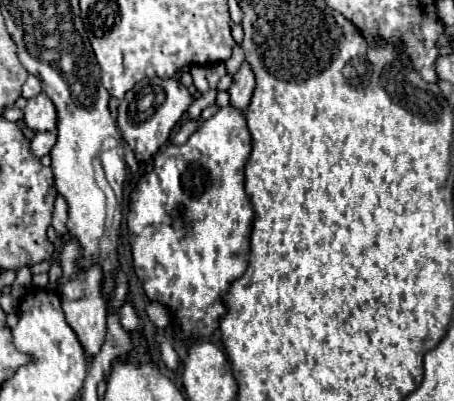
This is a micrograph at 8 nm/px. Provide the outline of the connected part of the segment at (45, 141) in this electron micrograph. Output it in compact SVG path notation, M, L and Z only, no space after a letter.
M37 132L35 138L31 140L31 152L37 158L49 154L51 148L55 146L55 138L57 138L57 134L53 134L53 132Z

